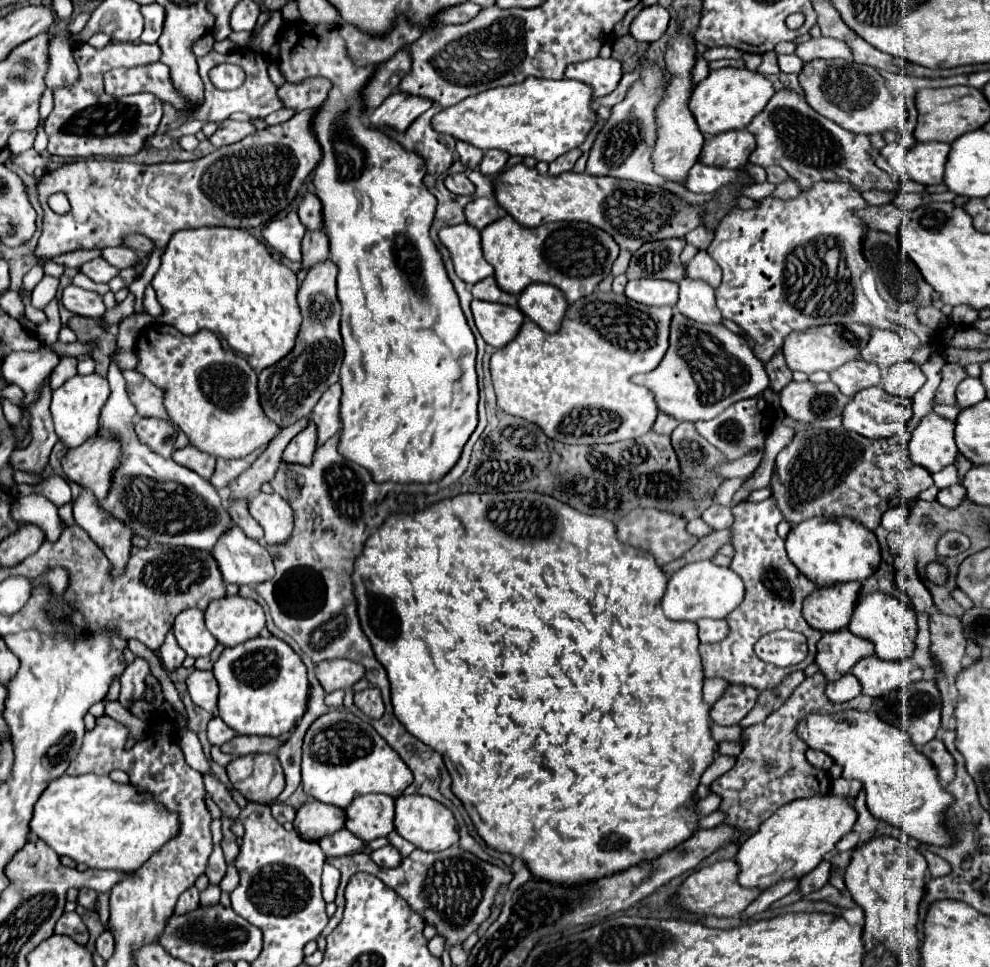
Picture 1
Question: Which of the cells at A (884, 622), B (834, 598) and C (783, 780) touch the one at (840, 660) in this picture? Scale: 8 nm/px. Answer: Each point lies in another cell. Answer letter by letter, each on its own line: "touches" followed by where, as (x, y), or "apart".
A: touches (862, 638)
B: touches (835, 631)
C: touches (824, 675)

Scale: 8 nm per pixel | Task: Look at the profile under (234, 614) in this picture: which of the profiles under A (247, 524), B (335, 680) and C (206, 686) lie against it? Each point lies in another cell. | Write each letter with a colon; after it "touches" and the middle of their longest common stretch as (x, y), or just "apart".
A: apart
B: apart
C: apart

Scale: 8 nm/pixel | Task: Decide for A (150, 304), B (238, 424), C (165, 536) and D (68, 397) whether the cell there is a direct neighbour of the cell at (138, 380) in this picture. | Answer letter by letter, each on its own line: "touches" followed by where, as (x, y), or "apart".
A: apart
B: touches (162, 390)
C: touches (127, 393)
D: apart

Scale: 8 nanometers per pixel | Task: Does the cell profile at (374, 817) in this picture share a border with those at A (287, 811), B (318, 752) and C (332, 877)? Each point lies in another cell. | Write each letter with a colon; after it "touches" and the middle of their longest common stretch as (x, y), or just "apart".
A: apart
B: touches (370, 793)
C: apart

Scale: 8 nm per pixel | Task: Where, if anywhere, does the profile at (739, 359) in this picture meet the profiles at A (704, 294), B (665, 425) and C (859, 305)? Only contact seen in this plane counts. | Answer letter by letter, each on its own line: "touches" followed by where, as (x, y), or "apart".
A: touches (696, 321)
B: touches (669, 415)
C: touches (752, 349)

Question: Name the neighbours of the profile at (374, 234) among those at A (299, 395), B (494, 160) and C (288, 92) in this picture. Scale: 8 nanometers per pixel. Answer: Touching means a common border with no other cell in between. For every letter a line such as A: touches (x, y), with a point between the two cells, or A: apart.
A: touches (340, 316)
B: apart
C: touches (312, 77)

